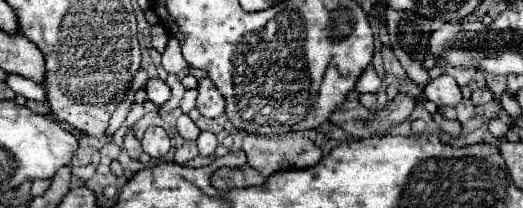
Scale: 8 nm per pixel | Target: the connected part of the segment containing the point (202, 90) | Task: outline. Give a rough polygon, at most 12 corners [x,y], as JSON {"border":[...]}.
{"border":[[209,77],[199,81],[197,109],[219,117],[225,99]]}

